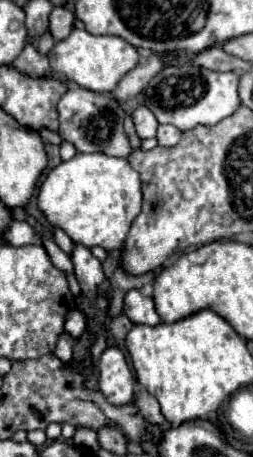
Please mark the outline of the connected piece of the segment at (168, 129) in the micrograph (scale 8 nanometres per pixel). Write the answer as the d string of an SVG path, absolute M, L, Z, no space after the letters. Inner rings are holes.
M161 124L157 128L157 140L159 146L175 146L181 140L181 130L177 130L173 124Z

